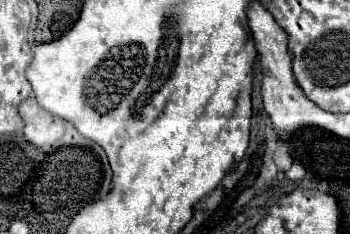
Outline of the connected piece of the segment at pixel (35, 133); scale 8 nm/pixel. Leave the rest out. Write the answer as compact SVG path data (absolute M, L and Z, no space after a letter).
M27 98L19 106L19 114L25 120L25 138L37 148L51 148L63 134L67 122L43 110L35 98Z

